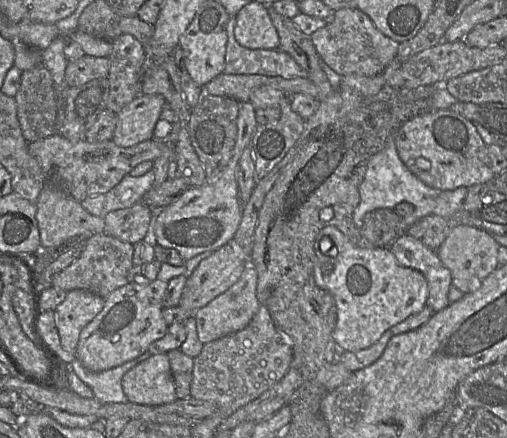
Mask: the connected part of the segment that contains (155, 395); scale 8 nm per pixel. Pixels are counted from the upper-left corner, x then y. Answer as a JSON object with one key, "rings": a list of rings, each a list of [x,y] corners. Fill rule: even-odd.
{"rings":[[[167,354],[151,355],[122,378],[122,388],[133,404],[160,406],[177,400]]]}

